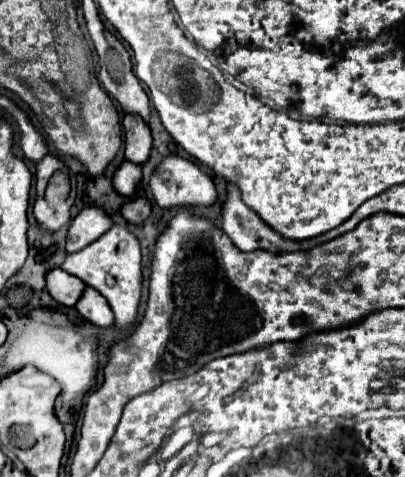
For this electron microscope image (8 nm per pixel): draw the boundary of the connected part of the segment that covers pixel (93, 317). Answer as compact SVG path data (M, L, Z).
M86 287L82 291L82 297L78 299L76 309L80 311L80 315L84 315L94 325L108 327L108 325L114 323L114 313L112 313L106 297L100 295L100 293L96 293L92 287Z

